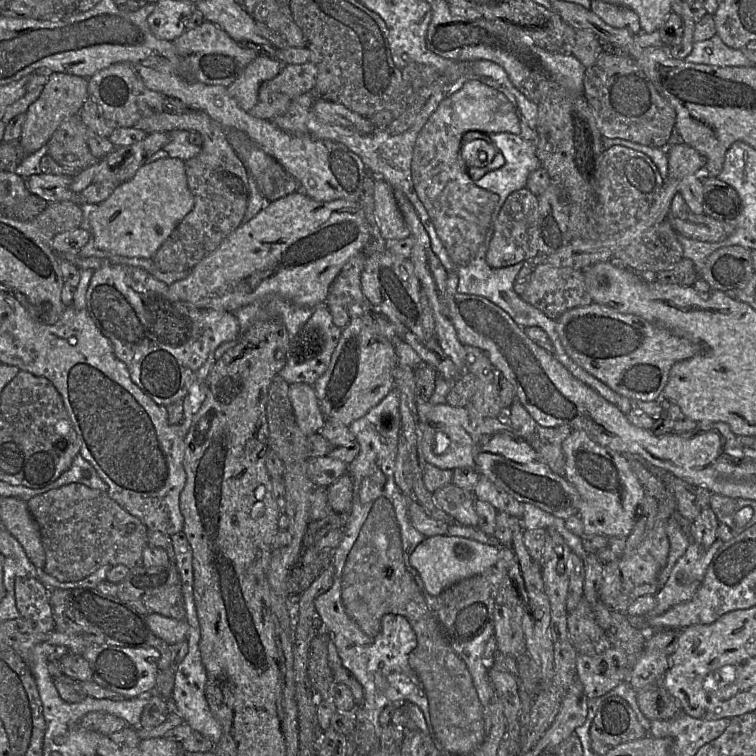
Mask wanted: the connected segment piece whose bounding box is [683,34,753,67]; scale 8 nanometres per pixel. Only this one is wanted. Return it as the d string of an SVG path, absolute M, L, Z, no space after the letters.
M717 34L709 39L693 43L691 52L683 60L688 63L720 67L753 65L741 49L726 46Z

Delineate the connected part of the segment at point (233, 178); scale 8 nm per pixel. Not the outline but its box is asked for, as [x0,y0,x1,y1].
[133,111,248,272]

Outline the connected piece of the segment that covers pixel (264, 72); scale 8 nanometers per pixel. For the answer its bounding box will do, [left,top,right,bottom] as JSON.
[227,55,282,110]

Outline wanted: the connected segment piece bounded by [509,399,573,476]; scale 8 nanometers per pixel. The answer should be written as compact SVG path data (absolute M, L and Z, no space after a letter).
M515 399L510 406L509 424L536 451L539 459L556 474L565 473L563 441L573 432L567 425L557 427L542 426L530 415L527 409Z

